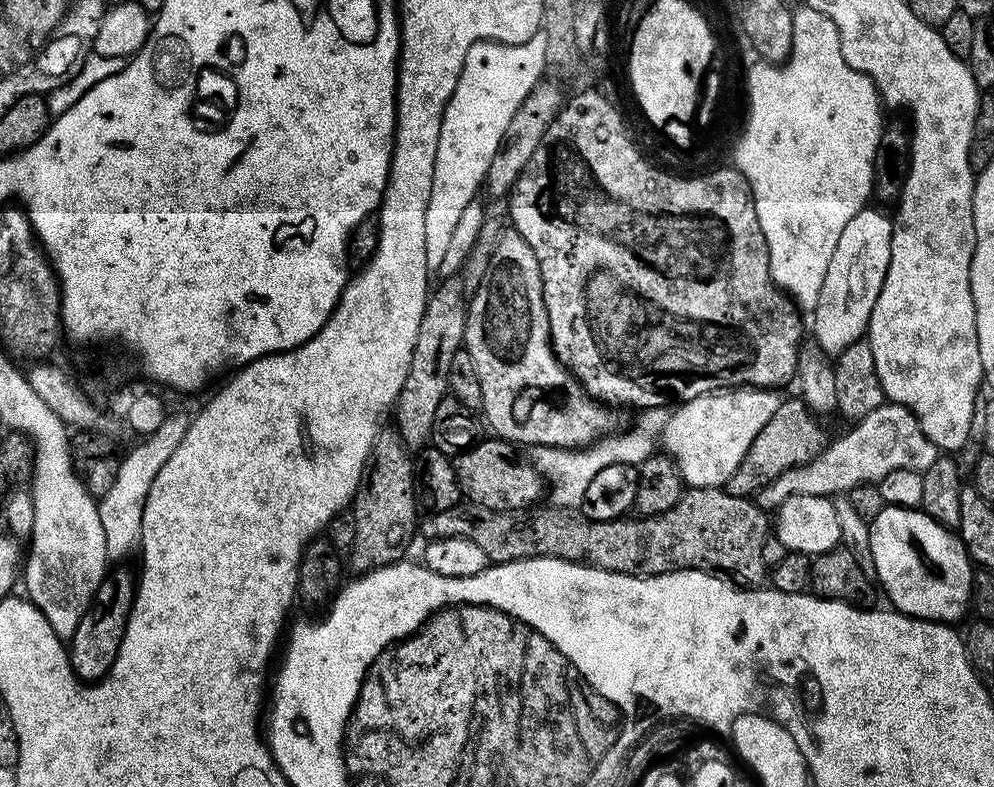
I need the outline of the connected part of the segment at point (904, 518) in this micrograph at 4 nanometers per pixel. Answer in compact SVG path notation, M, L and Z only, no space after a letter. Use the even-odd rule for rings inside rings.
M886 506L870 521L870 554L874 554L876 580L884 587L893 609L915 620L935 620L938 624L955 625L964 615L969 615L972 603L972 573L974 565L964 549L959 535L944 528L923 510Z

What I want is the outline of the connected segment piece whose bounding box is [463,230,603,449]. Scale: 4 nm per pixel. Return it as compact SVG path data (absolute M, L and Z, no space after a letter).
M506 230L490 258L489 269L477 293L468 300L463 347L468 350L482 388L482 416L501 440L517 446L552 446L579 449L590 446L602 433L602 416L582 408L574 379L560 374L561 363L552 352L546 302L542 298L542 270L534 250L514 230Z

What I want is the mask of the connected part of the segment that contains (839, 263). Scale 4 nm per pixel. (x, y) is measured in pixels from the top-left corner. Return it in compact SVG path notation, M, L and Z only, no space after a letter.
M872 207L858 210L858 214L846 222L838 246L834 246L834 254L830 254L830 266L826 266L826 278L822 278L822 290L818 290L818 302L810 309L810 336L816 339L813 340L815 347L829 358L835 358L842 349L867 333L874 302L878 302L882 282L886 282L893 217L889 213L887 216L883 207Z

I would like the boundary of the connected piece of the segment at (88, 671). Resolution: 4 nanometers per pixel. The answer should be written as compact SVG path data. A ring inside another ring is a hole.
M124 566L113 567L105 575L96 591L95 600L86 614L82 614L82 622L78 622L78 630L74 630L70 641L72 671L84 682L98 681L108 673L110 666L114 666L114 658L118 658L118 650L126 634L126 622L136 597L138 580L133 573L131 576L126 569L120 567Z

